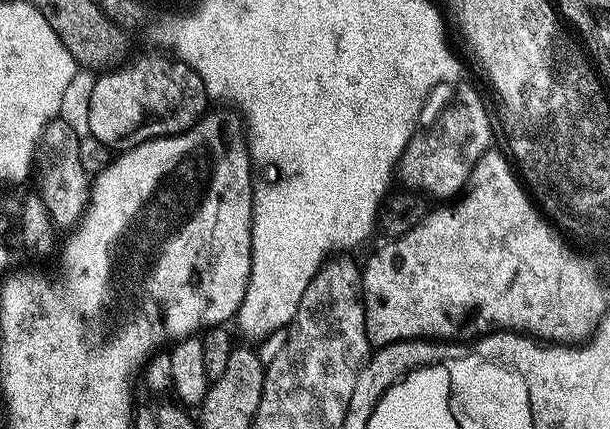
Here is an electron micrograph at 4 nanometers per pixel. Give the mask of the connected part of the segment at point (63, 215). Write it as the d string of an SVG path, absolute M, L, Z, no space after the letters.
M55 118L44 125L41 135L41 155L37 160L39 191L37 196L47 207L48 214L56 225L70 225L78 221L89 199L89 168L78 158L80 133L64 118Z

